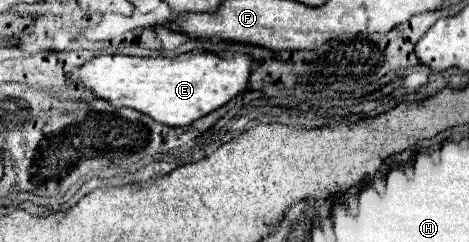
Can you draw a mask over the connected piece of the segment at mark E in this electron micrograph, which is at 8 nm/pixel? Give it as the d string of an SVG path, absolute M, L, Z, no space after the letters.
M201 52L201 54L179 54L179 56L157 56L157 58L139 58L139 56L97 56L75 70L73 80L83 84L85 88L93 90L95 96L109 100L113 106L127 106L135 108L143 114L149 114L153 120L167 124L167 126L189 126L195 120L207 116L209 112L221 108L231 98L247 90L249 76L251 76L253 56L249 54L233 54L231 58L223 58L219 54Z

